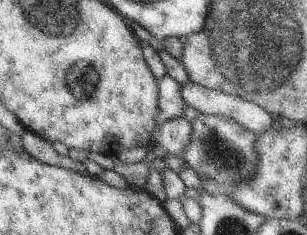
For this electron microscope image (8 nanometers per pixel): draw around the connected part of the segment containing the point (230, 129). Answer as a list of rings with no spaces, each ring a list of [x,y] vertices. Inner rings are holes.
[[[201,113],[197,118],[192,120],[192,133],[190,143],[185,148],[184,153],[180,154],[189,168],[193,168],[198,176],[207,176],[213,178],[220,189],[225,188],[228,193],[231,187],[235,187],[239,183],[247,183],[258,171],[259,159],[256,156],[256,138],[258,136],[250,130],[243,128],[241,124],[235,122],[232,118],[225,115],[208,115]]]

